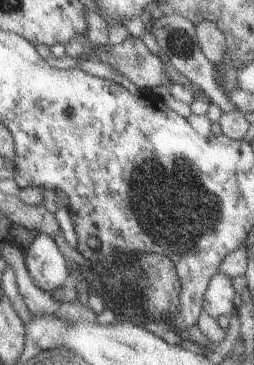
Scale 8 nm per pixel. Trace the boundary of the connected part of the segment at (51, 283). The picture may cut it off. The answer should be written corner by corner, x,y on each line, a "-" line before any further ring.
38,233
22,253
25,269
38,289
52,293
70,281
67,265
52,236

